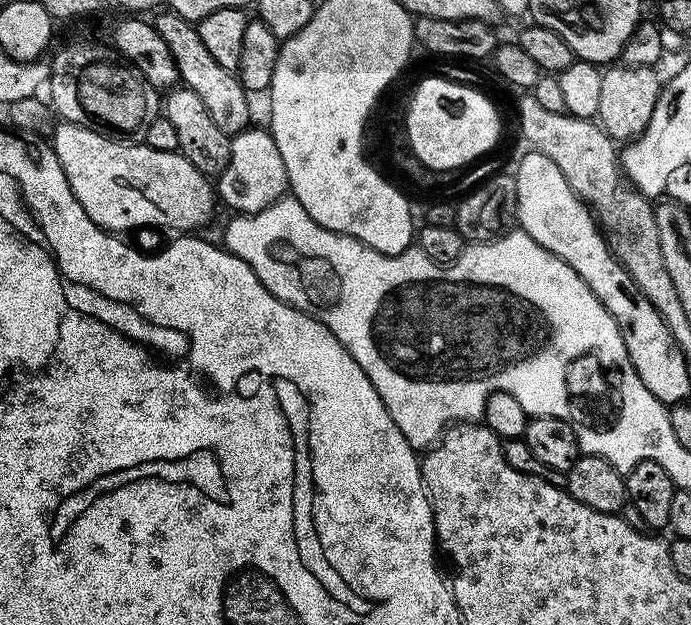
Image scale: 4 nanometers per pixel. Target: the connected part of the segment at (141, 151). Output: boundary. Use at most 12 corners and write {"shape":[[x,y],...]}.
{"shape":[[60,122],[52,149],[90,222],[192,232],[213,183],[180,152]]}

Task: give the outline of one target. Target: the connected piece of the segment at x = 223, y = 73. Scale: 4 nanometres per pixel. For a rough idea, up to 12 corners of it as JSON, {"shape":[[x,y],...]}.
{"shape":[[171,10],[154,23],[178,66],[227,136],[249,127],[250,93],[214,62],[193,21]]}

